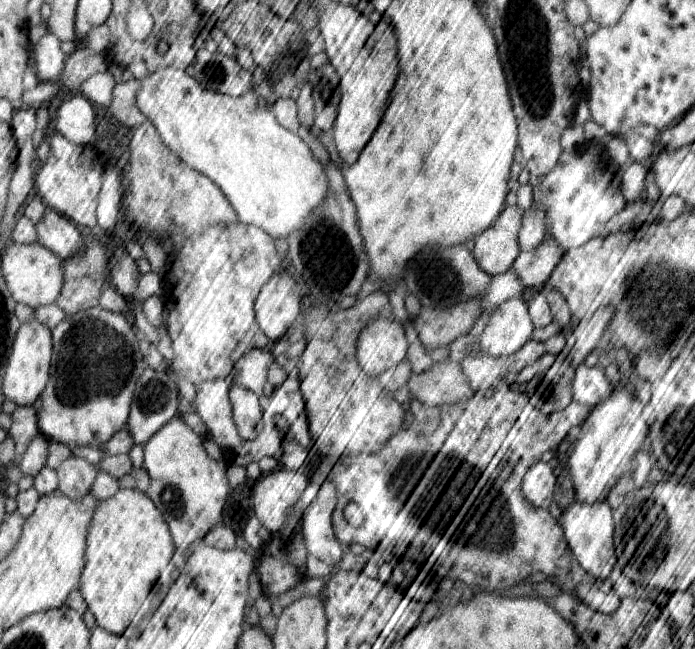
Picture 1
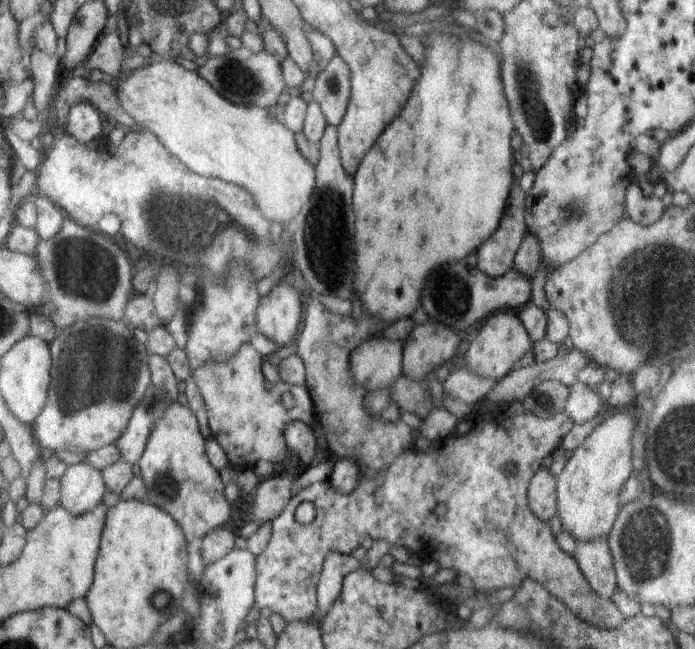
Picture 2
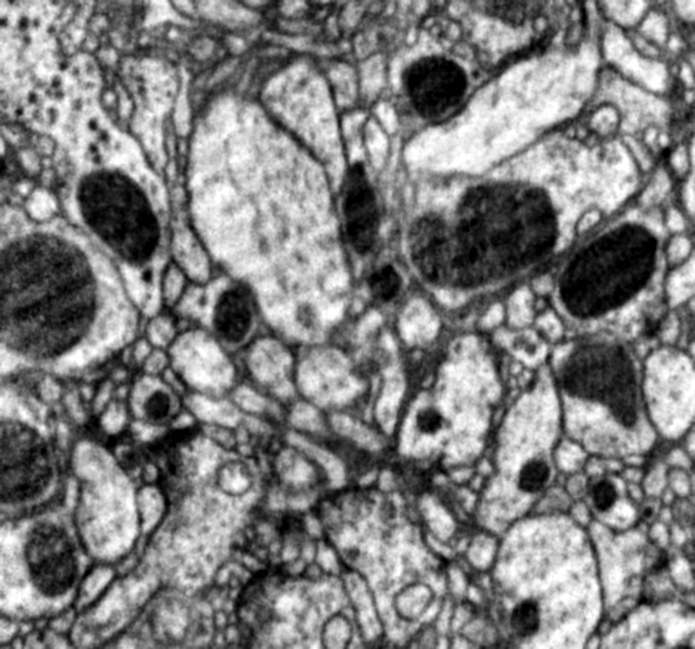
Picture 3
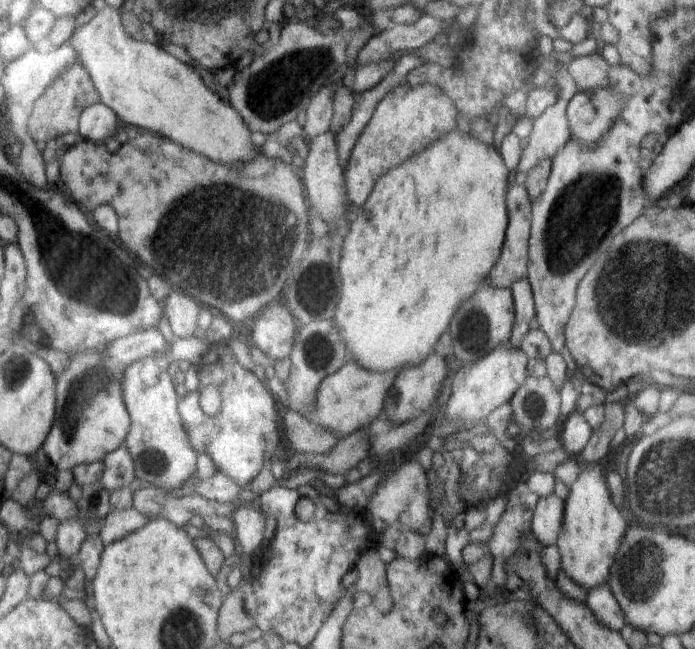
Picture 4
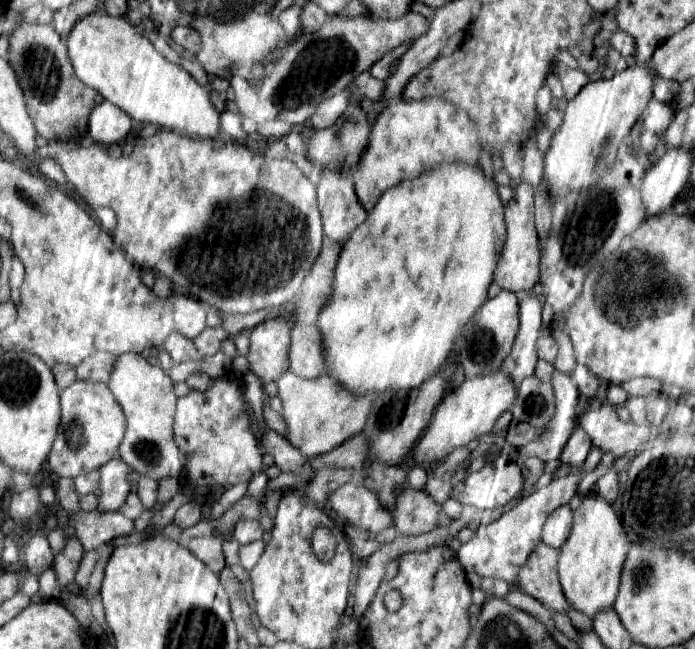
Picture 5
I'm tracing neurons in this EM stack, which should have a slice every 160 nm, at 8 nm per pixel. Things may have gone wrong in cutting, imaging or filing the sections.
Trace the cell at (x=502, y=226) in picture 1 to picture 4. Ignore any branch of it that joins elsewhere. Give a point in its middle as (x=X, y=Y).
(x=513, y=266)

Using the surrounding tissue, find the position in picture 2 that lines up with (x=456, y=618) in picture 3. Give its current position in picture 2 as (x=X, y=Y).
(x=238, y=618)

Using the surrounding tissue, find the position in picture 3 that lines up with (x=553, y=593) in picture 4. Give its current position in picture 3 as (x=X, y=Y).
(x=141, y=593)

